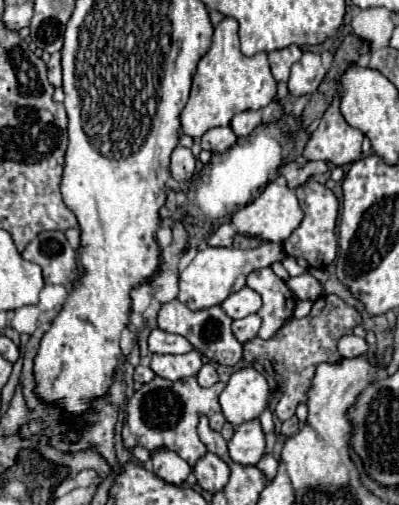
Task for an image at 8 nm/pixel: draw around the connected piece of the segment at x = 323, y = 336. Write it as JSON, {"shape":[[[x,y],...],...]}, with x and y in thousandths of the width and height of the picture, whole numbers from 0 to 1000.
{"shape":[[[805,584],[789,600],[779,620],[764,632],[724,632],[709,644],[709,655],[689,663],[689,671],[634,671],[629,679],[609,683],[609,711],[629,723],[664,723],[674,719],[674,743],[699,758],[704,794],[689,806],[689,822],[704,834],[719,834],[739,822],[749,798],[769,798],[769,774],[779,770],[779,754],[789,747],[789,731],[805,719],[850,719],[855,703],[845,695],[845,679],[855,667],[880,663],[895,644],[905,644],[905,620],[865,604],[840,584]]]}

